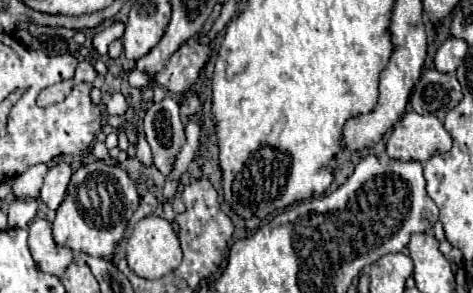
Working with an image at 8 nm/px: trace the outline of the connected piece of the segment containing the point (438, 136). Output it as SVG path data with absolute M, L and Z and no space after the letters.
M406 112L386 142L390 158L426 162L438 152L452 148L452 136L436 116L422 116L418 112Z

